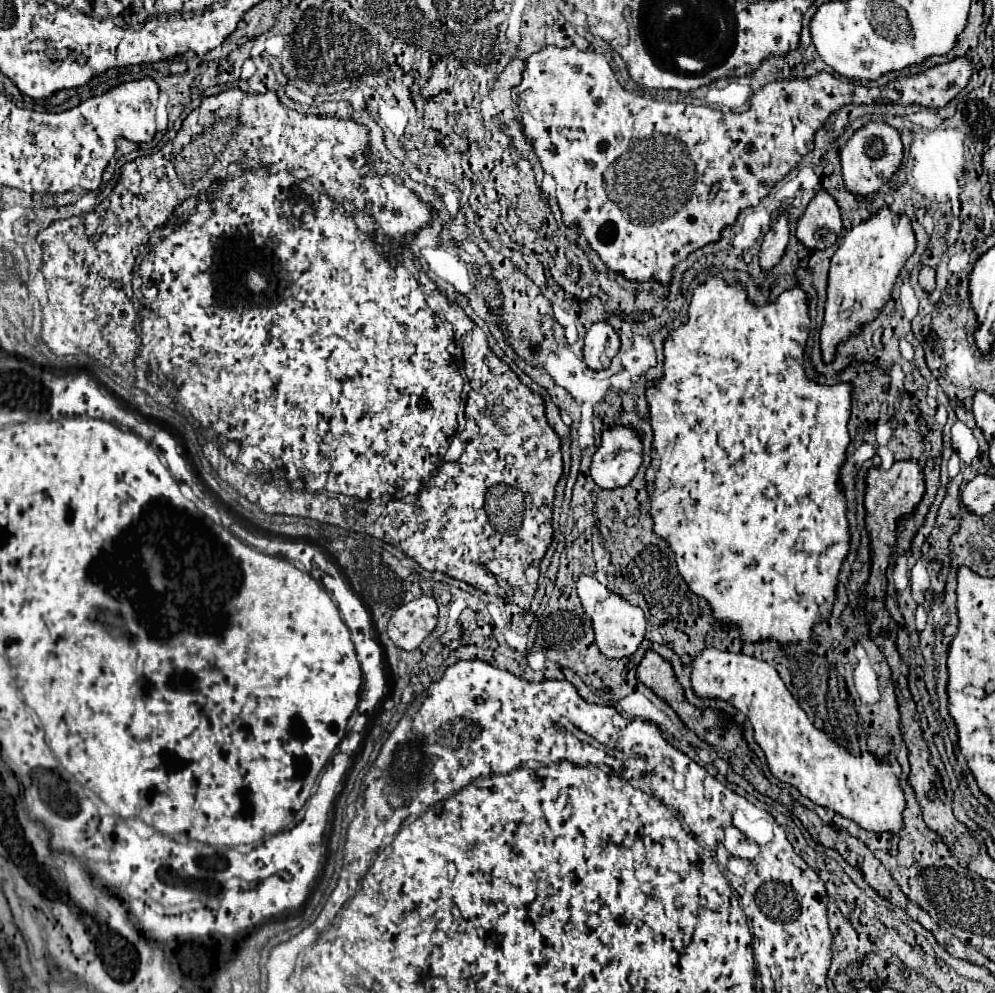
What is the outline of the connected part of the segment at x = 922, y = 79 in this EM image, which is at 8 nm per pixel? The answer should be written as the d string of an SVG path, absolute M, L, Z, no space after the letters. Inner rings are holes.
M956 56L952 62L938 64L928 68L926 72L920 72L916 76L904 76L898 80L892 80L884 86L880 94L884 94L884 102L900 102L900 104L922 104L922 106L932 106L940 108L946 106L970 80L972 70L974 70L974 60L968 56Z

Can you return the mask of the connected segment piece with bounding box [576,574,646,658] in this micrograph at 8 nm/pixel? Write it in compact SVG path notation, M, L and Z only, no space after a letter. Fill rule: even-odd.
M582 574L578 578L576 588L578 588L578 596L582 600L582 606L584 606L586 614L592 618L592 628L594 628L596 644L598 644L600 652L608 658L632 656L638 650L640 642L644 640L644 630L646 630L644 612L638 606L632 606L630 602L620 598L618 594L610 592L596 578L590 578L586 574Z

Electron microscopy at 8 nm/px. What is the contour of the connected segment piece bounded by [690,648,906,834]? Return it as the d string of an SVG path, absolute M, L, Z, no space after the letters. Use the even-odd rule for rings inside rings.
M706 648L690 664L690 682L698 698L718 698L746 714L754 728L754 740L762 748L770 772L780 782L792 784L814 804L854 820L864 830L898 834L904 828L906 798L900 788L902 770L896 756L884 754L880 758L872 752L852 754L836 744L824 730L818 730L810 722L774 666L746 654Z

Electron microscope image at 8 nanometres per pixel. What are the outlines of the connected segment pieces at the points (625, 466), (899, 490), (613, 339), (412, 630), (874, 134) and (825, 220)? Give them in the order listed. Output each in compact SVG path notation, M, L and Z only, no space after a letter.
M614 426L602 434L602 444L598 446L592 458L590 474L592 474L592 480L602 490L614 490L614 488L626 486L636 476L640 464L642 464L642 444L638 434L626 426Z
M904 460L904 462L894 462L890 470L882 470L882 468L870 468L868 476L866 476L866 510L868 510L868 530L870 530L870 538L872 538L872 562L890 562L890 554L892 554L892 546L896 546L898 538L896 538L896 530L900 526L900 520L910 518L924 492L924 470L920 466L918 460Z
M594 322L586 334L584 362L592 370L608 368L610 360L620 350L620 336L608 322Z
M420 596L404 606L400 606L388 624L390 640L404 648L416 650L422 640L436 628L438 624L438 604L432 596Z
M870 120L868 124L858 128L848 138L848 142L844 144L844 148L840 152L840 160L842 160L842 176L844 176L846 188L858 196L874 194L898 170L898 166L902 162L900 132L886 122Z
M818 190L798 220L796 238L808 248L822 250L836 242L840 230L842 220L836 200L826 190Z

